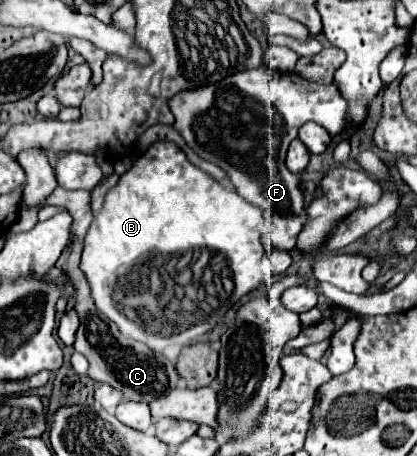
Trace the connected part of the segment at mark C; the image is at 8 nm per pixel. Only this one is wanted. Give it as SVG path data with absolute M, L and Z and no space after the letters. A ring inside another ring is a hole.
M56 187L54 193L46 199L44 206L53 205L66 207L68 213L74 217L74 223L72 223L72 237L70 237L70 243L68 247L64 249L60 261L58 261L58 269L68 277L70 285L74 287L74 295L76 295L76 303L74 303L74 309L80 317L80 327L78 327L78 333L76 333L76 343L74 343L74 349L78 353L82 353L88 363L90 363L90 371L88 375L94 379L94 381L100 381L100 383L108 383L112 385L114 389L118 389L124 399L128 401L146 401L150 403L152 399L160 397L164 391L168 389L174 389L176 383L178 383L178 373L174 369L174 363L170 363L162 353L158 351L152 351L148 349L144 343L140 341L132 341L128 337L124 337L118 327L106 317L102 315L92 297L90 297L90 289L88 289L88 281L84 277L84 273L80 271L80 253L82 253L82 241L84 241L84 235L92 223L92 211L90 211L90 191L66 191L62 187Z

